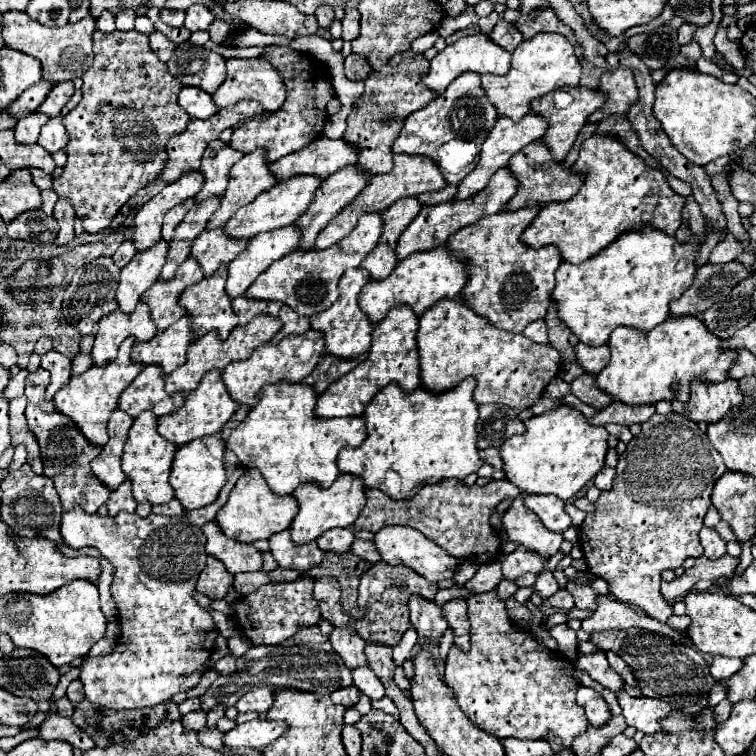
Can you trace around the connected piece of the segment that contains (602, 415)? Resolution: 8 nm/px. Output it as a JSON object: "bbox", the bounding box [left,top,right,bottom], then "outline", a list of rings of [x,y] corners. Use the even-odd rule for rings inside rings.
{"bbox":[588,401,656,425],"outline":[[[620,401],[610,403],[608,407],[600,409],[596,417],[588,419],[592,425],[608,425],[608,423],[618,423],[618,425],[632,425],[632,423],[644,423],[656,413],[654,405],[640,405],[640,407],[630,407]]]}

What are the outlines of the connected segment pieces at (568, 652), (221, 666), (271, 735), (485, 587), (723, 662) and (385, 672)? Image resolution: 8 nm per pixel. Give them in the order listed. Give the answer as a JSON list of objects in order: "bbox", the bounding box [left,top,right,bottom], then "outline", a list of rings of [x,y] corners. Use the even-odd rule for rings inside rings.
[{"bbox":[549,624,578,662],"outline":[[[560,624],[552,628],[549,634],[557,641],[559,649],[563,652],[564,656],[568,660],[575,662],[578,658],[576,632],[567,624]]]},{"bbox":[214,657,236,675],"outline":[[[222,657],[214,663],[214,671],[218,675],[230,675],[236,671],[236,663],[234,663],[234,657]]]},{"bbox":[224,719,288,749],"outline":[[[254,719],[244,725],[236,725],[232,731],[224,733],[226,747],[254,747],[264,749],[272,741],[276,741],[288,729],[282,721],[262,721]]]},{"bbox":[466,561,502,593],"outline":[[[492,561],[488,565],[480,565],[480,569],[476,571],[476,575],[466,583],[466,587],[474,593],[486,593],[492,591],[498,583],[502,581],[502,571],[500,571],[500,563]]]},{"bbox":[710,657,742,679],"outline":[[[714,657],[710,665],[710,675],[714,679],[728,679],[734,673],[738,673],[742,667],[740,659],[730,659],[730,657]]]},{"bbox":[366,643,396,691],"outline":[[[366,643],[366,659],[368,659],[368,667],[376,673],[376,677],[382,681],[382,685],[388,691],[394,691],[394,669],[396,663],[392,659],[392,647],[390,645],[380,645],[380,643]]]}]

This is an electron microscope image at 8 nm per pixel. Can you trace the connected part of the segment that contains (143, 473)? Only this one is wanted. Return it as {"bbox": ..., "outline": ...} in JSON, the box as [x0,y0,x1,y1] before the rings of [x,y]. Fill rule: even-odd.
{"bbox":[122,411,176,505],"outline":[[[144,411],[140,413],[140,417],[134,419],[130,433],[128,433],[128,441],[124,445],[124,455],[122,455],[122,467],[128,479],[132,479],[132,495],[138,503],[152,503],[152,505],[160,505],[166,503],[174,497],[174,489],[168,481],[170,477],[170,467],[174,461],[174,453],[176,453],[176,445],[172,445],[172,441],[164,441],[164,437],[160,437],[158,429],[156,429],[158,417]]]}

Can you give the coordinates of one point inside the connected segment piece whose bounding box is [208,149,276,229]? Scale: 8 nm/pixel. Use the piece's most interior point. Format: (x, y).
(251, 175)

